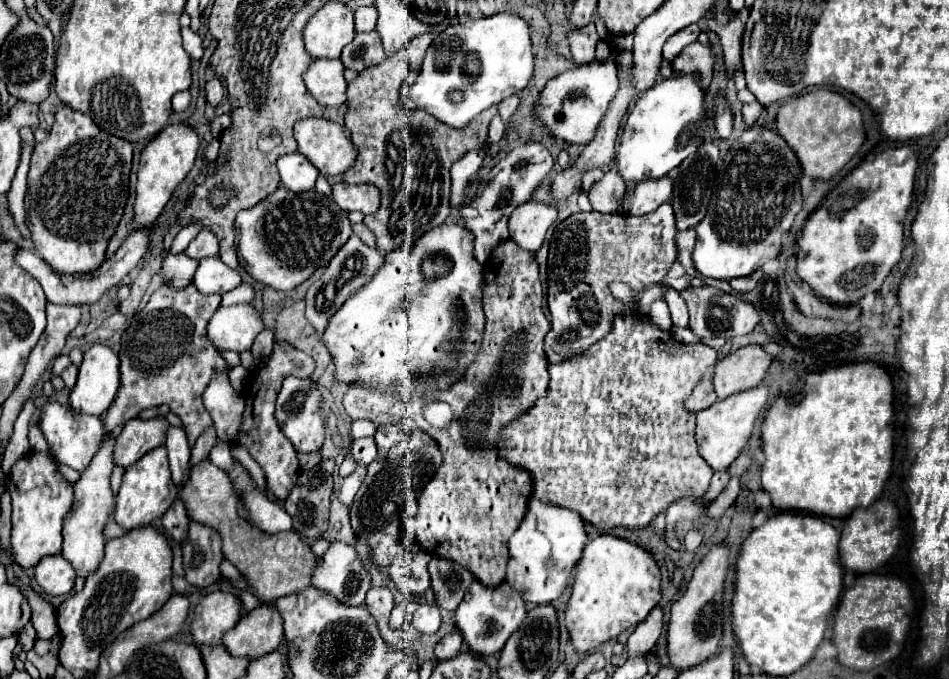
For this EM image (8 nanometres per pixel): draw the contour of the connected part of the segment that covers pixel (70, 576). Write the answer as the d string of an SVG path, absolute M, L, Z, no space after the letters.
M62 554L46 556L34 568L34 576L36 576L36 582L40 584L40 588L50 596L68 594L76 580L76 574L74 574L70 562Z

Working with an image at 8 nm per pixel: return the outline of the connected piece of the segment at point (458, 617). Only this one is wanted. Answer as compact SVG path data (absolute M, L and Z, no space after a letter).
M474 580L472 586L468 588L468 594L464 596L462 604L452 614L452 622L462 632L464 642L468 644L468 648L472 652L476 652L480 656L490 656L504 648L506 640L510 638L512 632L518 630L518 626L522 624L526 614L528 614L528 610L526 610L524 598L520 598L520 594L516 594L516 590L512 590L512 586L508 586L508 582L502 582L500 586L492 588L492 586L484 586L482 582Z

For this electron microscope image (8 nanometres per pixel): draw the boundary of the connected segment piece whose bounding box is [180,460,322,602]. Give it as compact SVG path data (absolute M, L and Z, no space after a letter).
M202 460L192 468L190 480L182 488L180 498L186 504L188 516L220 530L226 558L246 576L248 584L256 590L256 596L262 602L274 602L280 596L298 594L300 590L312 586L312 570L320 564L322 558L318 558L294 530L264 534L258 526L240 518L236 512L238 498L232 492L232 482L228 474L218 466L212 466L210 460Z

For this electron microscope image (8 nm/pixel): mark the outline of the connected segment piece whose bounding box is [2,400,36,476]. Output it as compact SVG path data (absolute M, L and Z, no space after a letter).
M26 400L18 420L16 420L16 426L14 426L14 436L2 456L2 472L8 476L14 462L20 460L22 456L26 456L30 452L30 446L28 446L28 426L30 426L30 418L34 416L36 412L36 406L34 406L34 400Z

